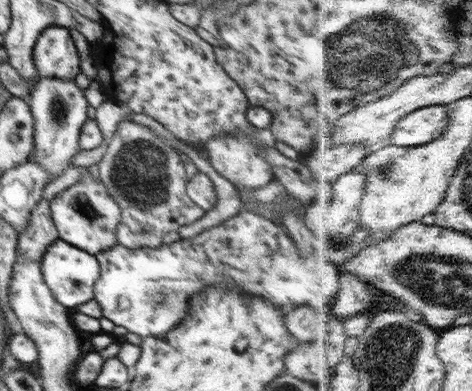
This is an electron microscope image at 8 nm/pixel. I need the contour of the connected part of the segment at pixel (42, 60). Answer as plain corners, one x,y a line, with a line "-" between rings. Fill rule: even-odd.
49,26
41,32
33,47
34,65
39,77
74,80
80,71
80,59
70,28

